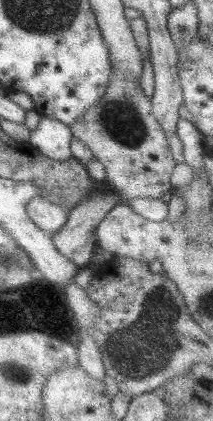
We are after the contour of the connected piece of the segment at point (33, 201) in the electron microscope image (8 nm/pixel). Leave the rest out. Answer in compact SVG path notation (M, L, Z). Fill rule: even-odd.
M37 195L28 200L25 212L37 228L50 236L67 218L67 212L63 208L50 204L49 199Z

